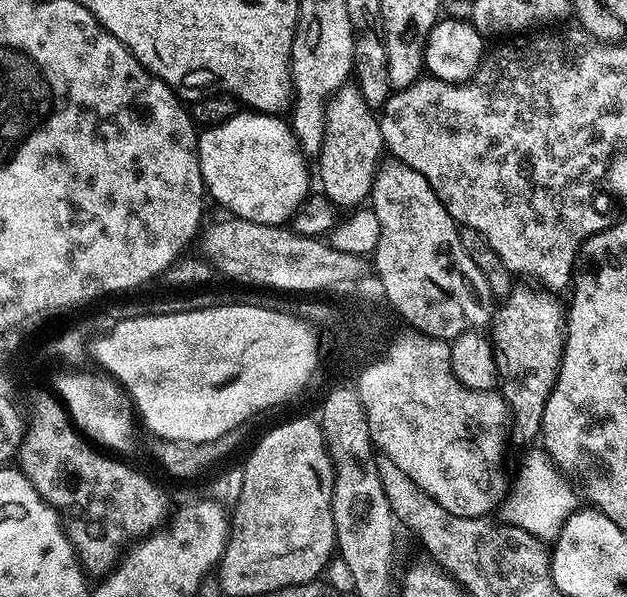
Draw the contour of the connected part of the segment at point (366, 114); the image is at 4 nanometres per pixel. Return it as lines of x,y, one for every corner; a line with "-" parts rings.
354,84
337,88
327,101
325,132
318,153
323,193
333,200
339,200
340,197
360,198
363,194
365,197
371,191
376,168
385,150
377,111
368,105

